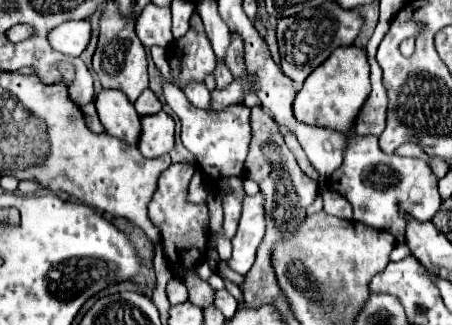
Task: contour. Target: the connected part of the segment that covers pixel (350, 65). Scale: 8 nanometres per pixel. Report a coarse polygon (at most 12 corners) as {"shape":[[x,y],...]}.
{"shape":[[340,47],[294,99],[300,123],[350,133],[370,95],[366,51]]}

